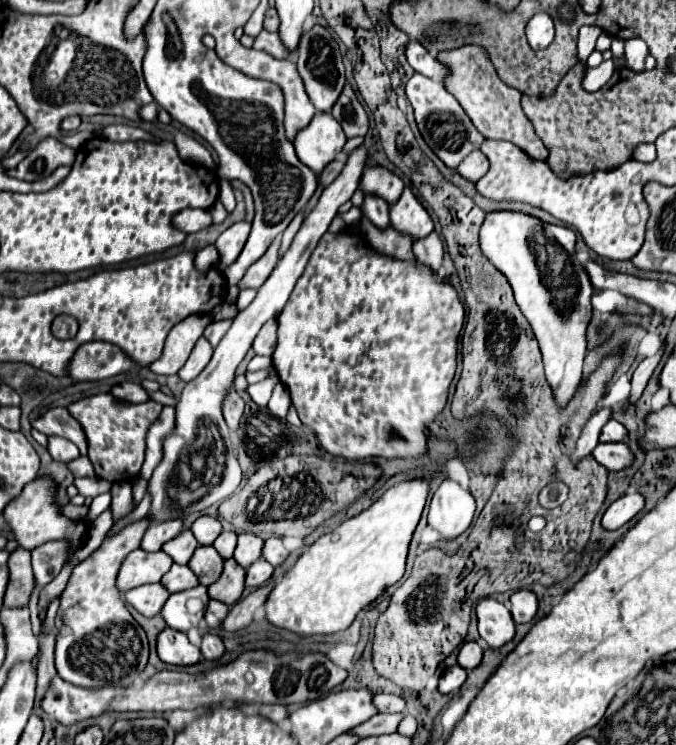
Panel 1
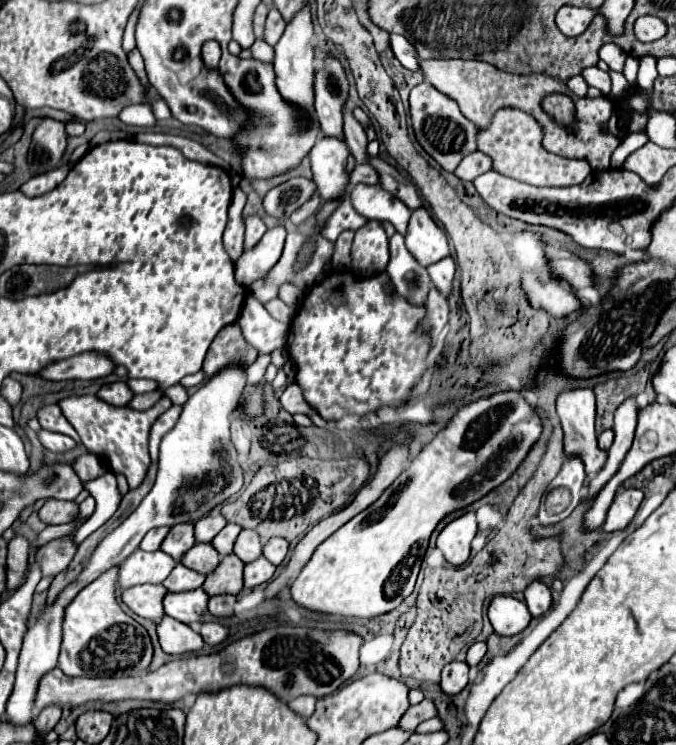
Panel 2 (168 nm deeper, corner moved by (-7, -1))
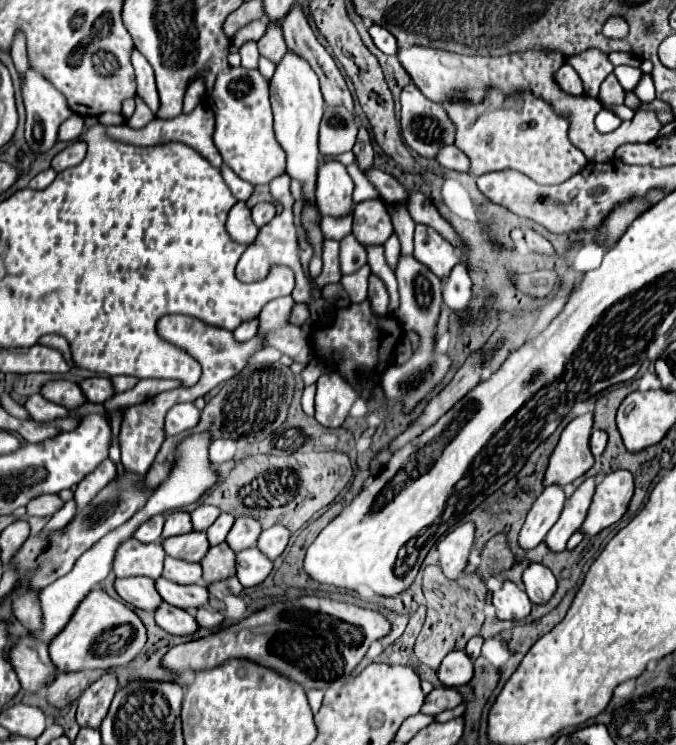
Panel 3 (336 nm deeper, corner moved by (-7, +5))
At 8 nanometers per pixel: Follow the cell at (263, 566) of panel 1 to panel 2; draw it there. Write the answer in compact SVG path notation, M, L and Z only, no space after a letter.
M262 556L262 558L246 564L246 568L244 568L244 586L246 586L246 588L256 588L256 586L260 586L260 584L266 584L266 582L272 580L274 572L276 572L276 566L270 564L270 562Z

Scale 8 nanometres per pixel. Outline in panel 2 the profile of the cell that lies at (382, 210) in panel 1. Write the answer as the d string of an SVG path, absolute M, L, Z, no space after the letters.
M394 234L390 238L390 262L386 268L388 276L396 284L398 294L408 298L412 304L426 302L428 288L432 286L426 268L422 268L404 246L404 236Z

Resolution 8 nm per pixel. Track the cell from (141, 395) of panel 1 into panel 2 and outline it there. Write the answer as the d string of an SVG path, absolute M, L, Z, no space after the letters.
M114 382L114 384L102 386L98 392L98 398L102 398L112 406L128 406L128 402L134 398L134 392L128 388L126 382Z

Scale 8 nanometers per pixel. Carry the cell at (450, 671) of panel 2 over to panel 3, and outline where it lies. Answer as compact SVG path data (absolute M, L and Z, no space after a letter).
M450 652L440 668L438 668L438 678L444 686L450 688L458 688L466 682L470 682L472 678L472 660L466 656L466 652Z

